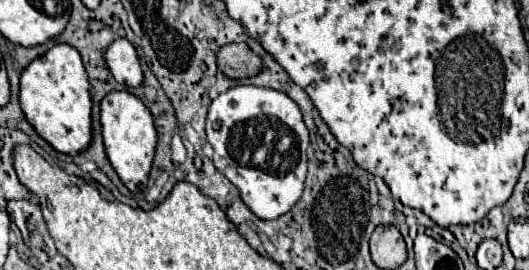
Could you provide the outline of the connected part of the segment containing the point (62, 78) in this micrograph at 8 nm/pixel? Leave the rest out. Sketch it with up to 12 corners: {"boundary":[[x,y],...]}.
{"boundary":[[56,43],[20,75],[20,107],[56,151],[92,135],[80,53]]}

